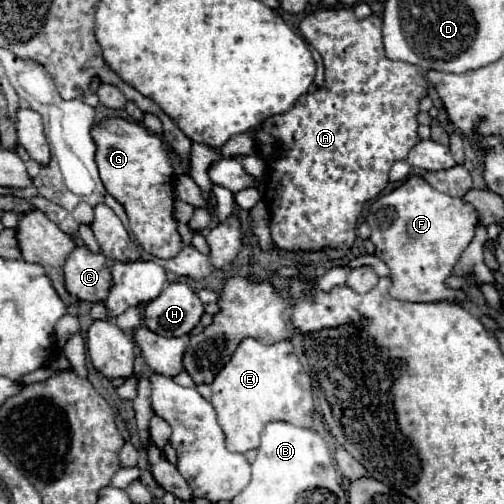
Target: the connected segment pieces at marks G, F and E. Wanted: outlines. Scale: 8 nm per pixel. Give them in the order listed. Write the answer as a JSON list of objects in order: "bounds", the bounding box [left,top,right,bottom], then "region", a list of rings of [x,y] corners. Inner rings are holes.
[{"bounds":[90,117,184,259],"region":[[[118,117],[96,123],[90,131],[96,143],[96,165],[106,191],[124,207],[130,229],[142,249],[158,259],[172,259],[184,243],[174,217],[174,165],[162,137],[148,131],[142,123]]]},{"bounds":[366,175,478,303],"region":[[[412,175],[400,187],[396,187],[388,195],[378,197],[372,203],[366,223],[372,231],[370,241],[376,245],[374,255],[392,269],[392,289],[390,289],[392,297],[402,299],[402,301],[420,301],[420,303],[466,299],[466,295],[462,291],[448,289],[444,285],[444,281],[446,281],[446,277],[452,275],[452,267],[456,265],[458,257],[462,255],[462,251],[468,247],[468,243],[474,237],[478,215],[476,215],[476,211],[472,211],[470,203],[464,203],[460,197],[450,197],[446,193],[440,193],[434,187],[430,187],[424,181],[424,177]]]},{"bounds":[212,339,314,453],"region":[[[244,339],[232,359],[224,365],[224,369],[212,381],[212,405],[218,413],[218,423],[226,435],[226,447],[236,453],[246,453],[260,445],[260,431],[264,425],[272,421],[288,421],[300,427],[312,427],[314,415],[314,397],[310,387],[310,377],[304,373],[294,347],[290,341],[280,341],[272,345],[264,345],[256,339]]]}]

